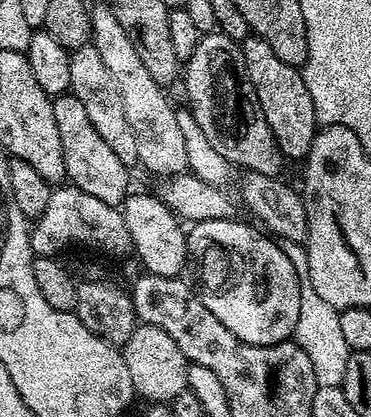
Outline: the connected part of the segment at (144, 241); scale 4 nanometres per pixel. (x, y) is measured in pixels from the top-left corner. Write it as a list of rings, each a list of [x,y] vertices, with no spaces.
[[[137,192],[126,196],[123,205],[127,229],[130,231],[132,251],[141,259],[141,264],[150,276],[167,276],[177,278],[182,275],[181,271],[187,268],[189,245],[187,232],[182,221],[161,200],[160,195],[149,192]]]

